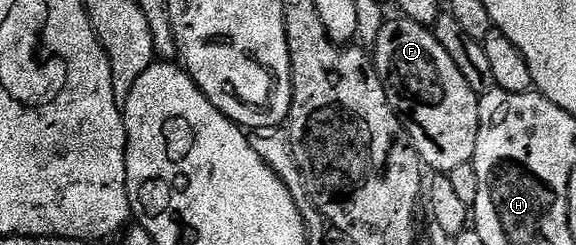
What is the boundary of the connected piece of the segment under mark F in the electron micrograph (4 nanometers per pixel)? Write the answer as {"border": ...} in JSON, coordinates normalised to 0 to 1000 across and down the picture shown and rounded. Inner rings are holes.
{"border":[[[701,69],[688,73],[670,73],[655,155],[651,253],[668,339],[675,424],[700,490],[726,653],[740,686],[753,682],[750,694],[759,706],[819,665],[832,559],[830,376],[811,347],[811,314],[797,298],[797,265],[783,249],[776,200],[762,184],[747,114]]]}

